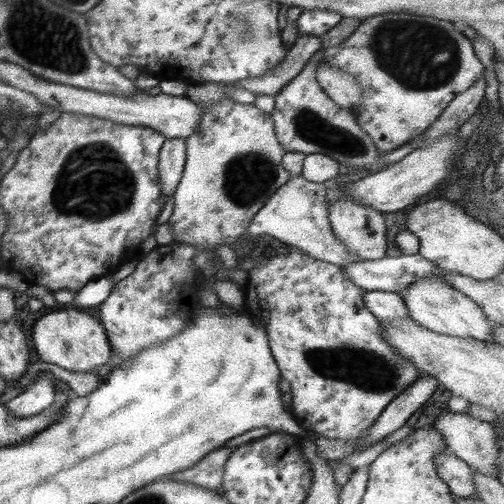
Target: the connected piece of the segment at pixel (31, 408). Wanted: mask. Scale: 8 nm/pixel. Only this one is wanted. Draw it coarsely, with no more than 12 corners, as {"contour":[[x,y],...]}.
{"contour":[[38,376],[5,406],[19,418],[48,412],[54,384]]}

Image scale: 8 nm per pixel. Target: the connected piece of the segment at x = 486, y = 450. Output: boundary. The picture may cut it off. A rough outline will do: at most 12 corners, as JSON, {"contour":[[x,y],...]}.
{"contour":[[442,412],[433,422],[449,452],[497,478],[492,424]]}

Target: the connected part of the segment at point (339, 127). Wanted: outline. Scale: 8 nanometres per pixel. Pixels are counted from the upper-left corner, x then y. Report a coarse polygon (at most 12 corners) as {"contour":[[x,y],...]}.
{"contour":[[316,52],[274,95],[284,150],[352,170],[383,164],[357,118],[316,80]]}

